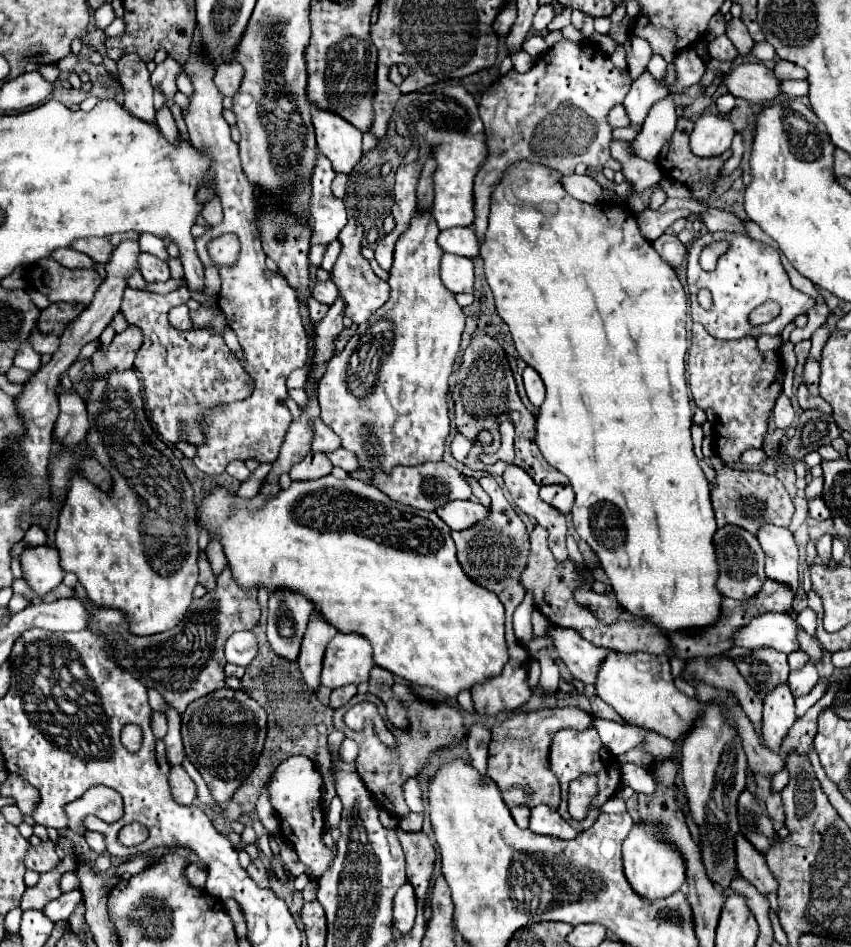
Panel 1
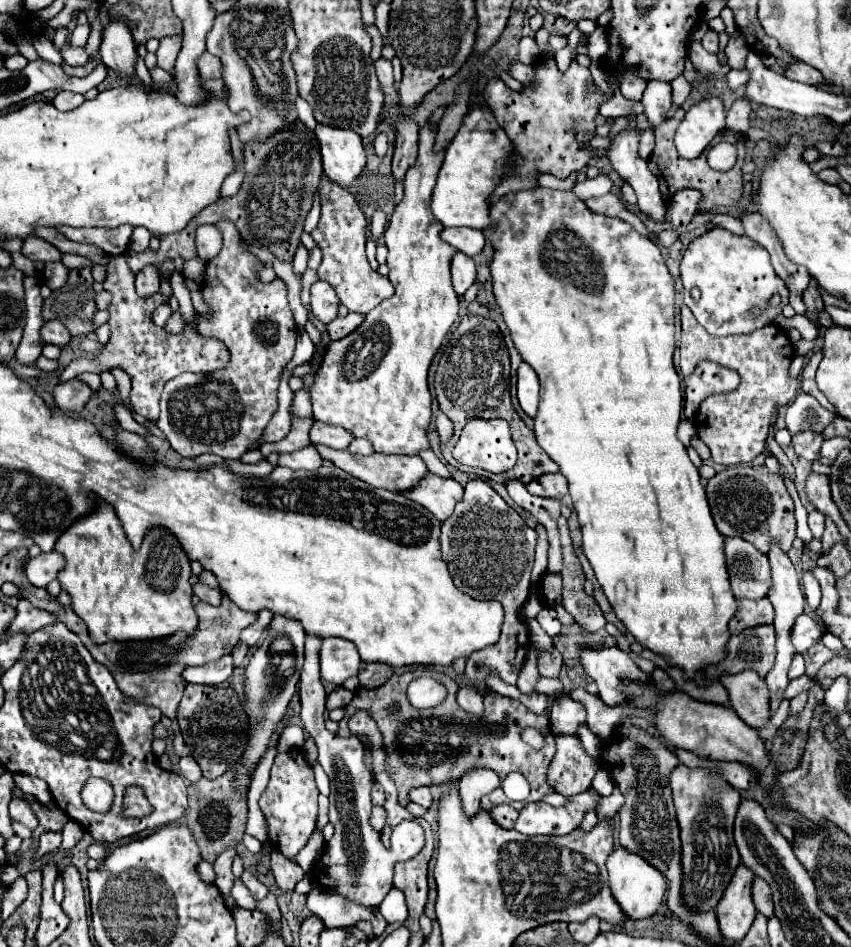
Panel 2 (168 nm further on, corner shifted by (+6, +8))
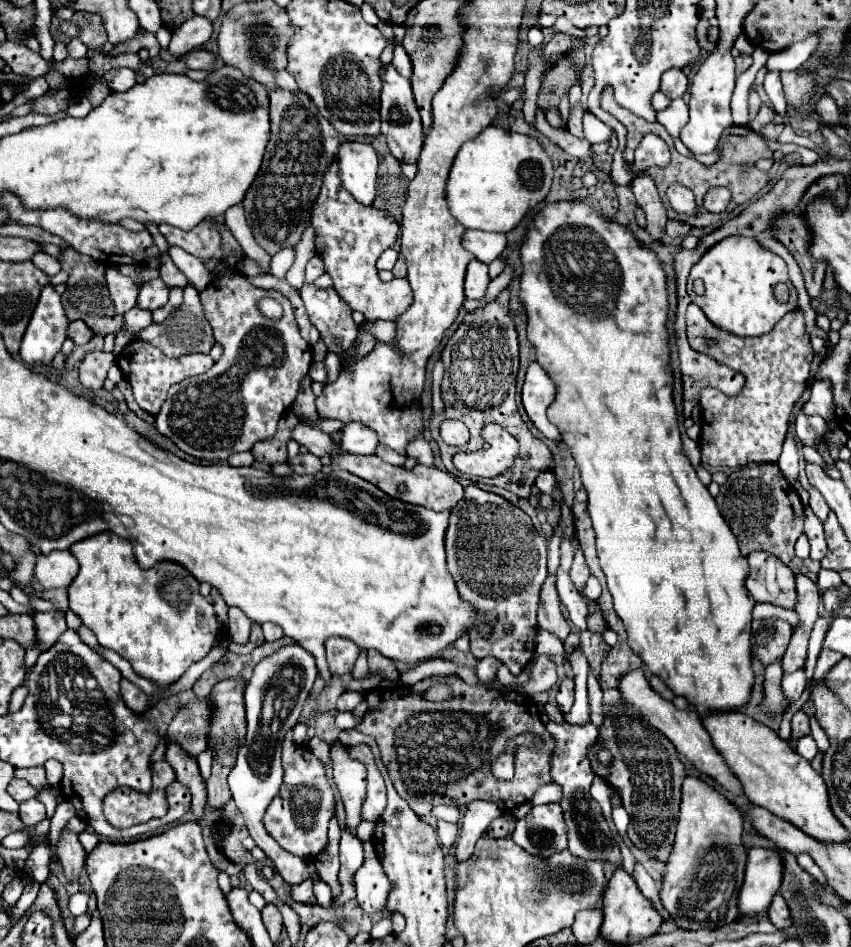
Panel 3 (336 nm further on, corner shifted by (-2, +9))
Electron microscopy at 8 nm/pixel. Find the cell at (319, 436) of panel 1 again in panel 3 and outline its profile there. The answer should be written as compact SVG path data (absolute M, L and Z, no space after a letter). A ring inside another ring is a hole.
M346 423L340 431L340 447L352 455L372 455L378 447L378 435L362 423Z

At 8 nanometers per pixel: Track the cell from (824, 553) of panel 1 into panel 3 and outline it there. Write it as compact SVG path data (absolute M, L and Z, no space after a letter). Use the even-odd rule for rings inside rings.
M810 487L810 509L814 511L814 515L824 523L824 519L828 517L828 513L830 513L830 507L828 507L828 503L824 501L824 497L814 489L814 487Z

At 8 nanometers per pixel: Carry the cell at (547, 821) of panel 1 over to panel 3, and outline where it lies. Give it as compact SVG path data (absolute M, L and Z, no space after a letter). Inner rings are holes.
M560 803L536 805L524 819L518 819L512 839L528 853L542 857L566 849L568 831Z

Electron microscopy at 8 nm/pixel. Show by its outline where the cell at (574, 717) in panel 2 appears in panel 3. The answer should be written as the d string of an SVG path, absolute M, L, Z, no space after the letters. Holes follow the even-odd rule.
M564 679L560 683L560 689L556 693L556 703L562 713L568 713L572 709L572 703L574 703L574 681L572 679Z

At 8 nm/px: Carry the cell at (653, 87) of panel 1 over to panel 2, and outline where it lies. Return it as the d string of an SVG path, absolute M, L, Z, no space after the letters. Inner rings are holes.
M632 128L620 132L610 146L608 158L622 180L634 188L640 212L650 220L664 220L666 206L660 198L658 180L648 170L646 160L638 156L638 130Z

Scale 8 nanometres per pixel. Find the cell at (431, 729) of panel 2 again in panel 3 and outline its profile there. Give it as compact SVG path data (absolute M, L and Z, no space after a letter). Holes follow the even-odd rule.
M448 675L448 677L428 677L418 681L416 685L394 685L398 689L380 689L378 695L370 693L366 697L368 701L368 711L364 713L360 725L356 731L364 735L372 735L380 747L382 761L388 767L390 779L402 799L412 807L412 811L420 817L432 811L434 805L438 803L454 803L456 807L464 807L474 799L484 799L496 803L502 811L510 811L526 801L532 799L536 789L540 785L550 783L550 757L552 757L552 747L556 747L552 735L548 735L544 723L540 723L540 713L536 703L522 693L504 693L504 691L486 691L486 689L474 689L466 685L458 675ZM436 681L446 681L454 689L454 697L444 703L428 703L422 699L422 691L426 691L432 683ZM522 731L536 731L544 737L546 745L544 749L536 751L530 747L516 747L514 749L514 759L518 759L518 771L514 779L502 781L492 775L492 759L498 759L510 739L520 735Z

